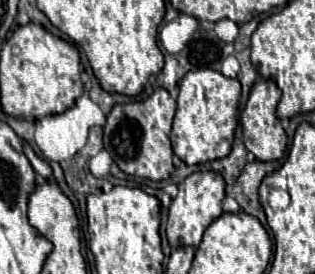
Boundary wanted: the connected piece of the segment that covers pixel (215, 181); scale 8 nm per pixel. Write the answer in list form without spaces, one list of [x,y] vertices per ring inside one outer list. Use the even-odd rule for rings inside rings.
[[[202,171],[202,173],[192,173],[190,177],[186,177],[178,185],[178,195],[176,199],[172,199],[172,205],[168,211],[166,237],[170,247],[186,247],[186,245],[198,247],[206,227],[222,215],[222,199],[224,199],[222,175],[214,171]]]

